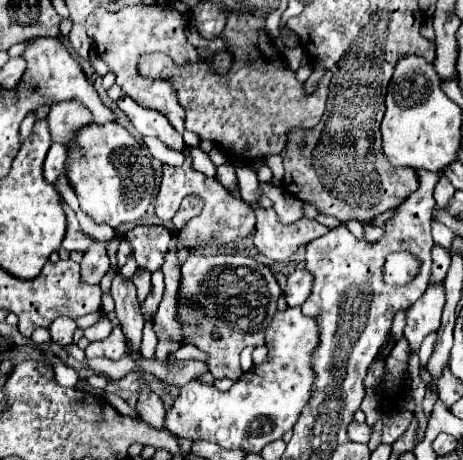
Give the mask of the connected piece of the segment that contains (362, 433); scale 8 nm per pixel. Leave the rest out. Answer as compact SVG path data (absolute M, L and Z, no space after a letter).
M352 421L348 425L348 437L356 443L368 443L370 439L370 427L364 425L364 423L358 423L358 421Z

